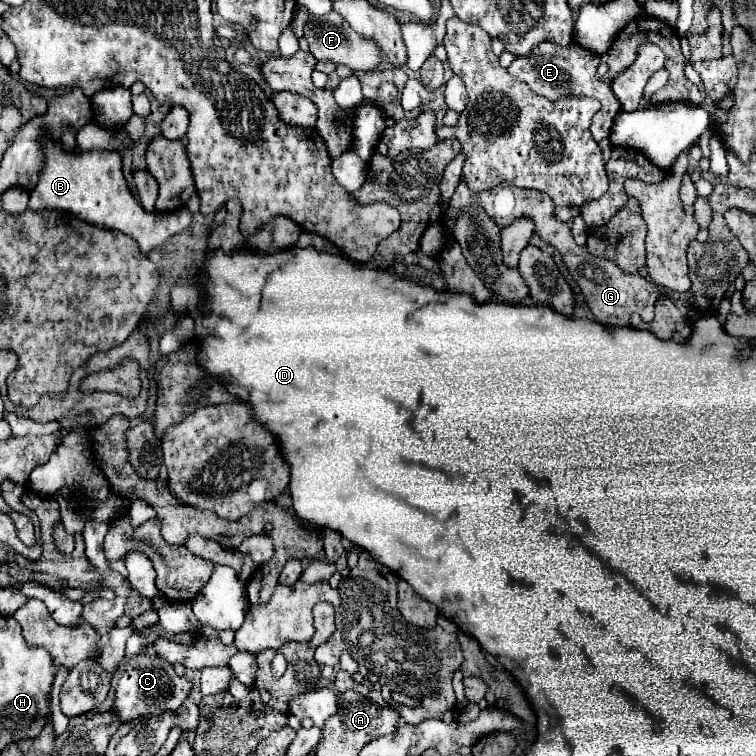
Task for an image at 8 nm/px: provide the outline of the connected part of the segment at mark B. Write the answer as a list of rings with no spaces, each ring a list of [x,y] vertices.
[[[61,141],[55,145],[47,145],[47,165],[43,165],[43,173],[39,173],[39,183],[29,195],[31,209],[63,209],[71,211],[79,219],[99,225],[103,229],[119,229],[133,237],[139,243],[139,249],[147,255],[153,247],[165,243],[171,235],[181,233],[191,225],[191,213],[183,209],[175,209],[169,213],[147,213],[139,201],[131,195],[129,185],[123,177],[121,155],[119,151],[79,151],[65,149]]]

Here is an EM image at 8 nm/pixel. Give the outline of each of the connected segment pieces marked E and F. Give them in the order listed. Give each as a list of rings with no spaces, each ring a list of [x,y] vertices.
[[[549,41],[537,45],[535,49],[531,49],[531,55],[527,57],[517,57],[509,71],[513,77],[525,81],[535,93],[547,97],[547,99],[561,99],[567,95],[585,95],[585,97],[595,97],[603,103],[601,111],[595,113],[593,123],[591,123],[591,135],[593,139],[599,143],[601,139],[609,137],[611,133],[611,125],[615,121],[615,115],[621,111],[621,105],[617,101],[617,97],[611,93],[611,87],[607,83],[603,83],[597,75],[597,67],[599,67],[599,55],[583,49],[577,43],[571,43],[569,47],[561,47],[561,45],[553,45]]]
[[[331,11],[329,15],[323,15],[323,17],[309,15],[309,19],[305,23],[305,39],[307,39],[309,49],[317,61],[333,61],[337,65],[347,65],[357,71],[375,71],[383,65],[383,53],[375,45],[375,41],[361,37],[335,11]]]

